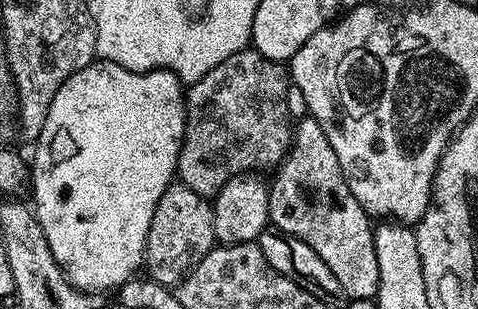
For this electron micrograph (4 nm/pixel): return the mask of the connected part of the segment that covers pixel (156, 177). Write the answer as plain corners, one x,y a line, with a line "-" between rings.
94,61
88,63
76,71
55,93
51,101
51,109
45,118
43,129
35,141
37,147
33,151
33,163
31,159
31,191
33,187
32,210
37,217
37,224
43,231
43,237
47,239
47,245
51,249
51,257
61,267
61,272
72,287
86,293
108,293
122,287
128,280
134,278
142,270
145,258
145,242
147,241
147,229
151,225
151,217
155,213
155,205
159,197
174,182
177,169
177,158
181,142
185,136
185,91
183,84
175,73
170,71
128,71
119,65
108,61

